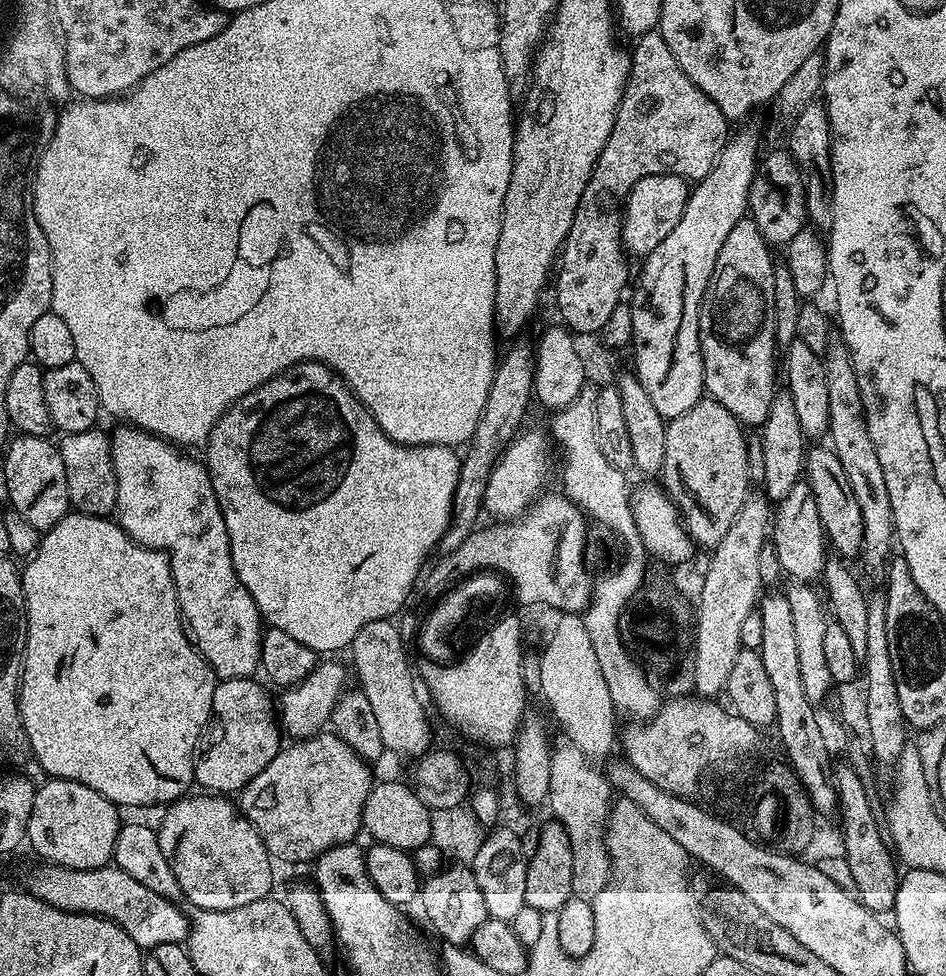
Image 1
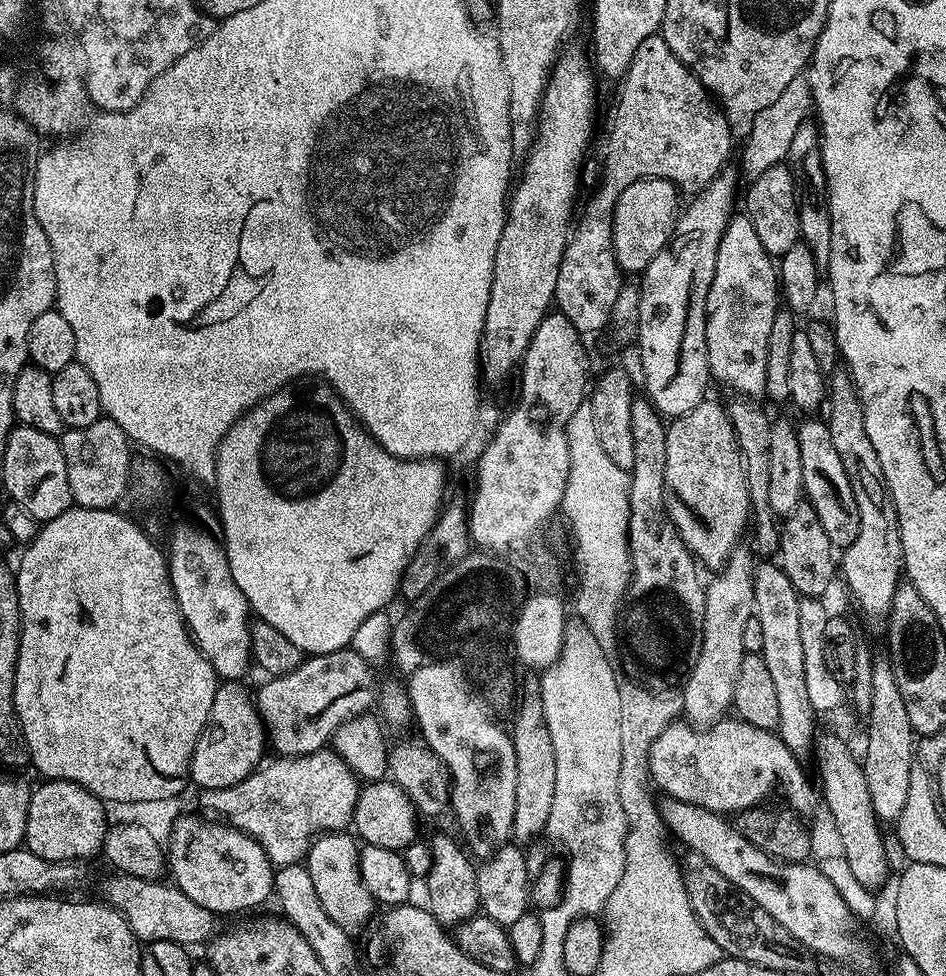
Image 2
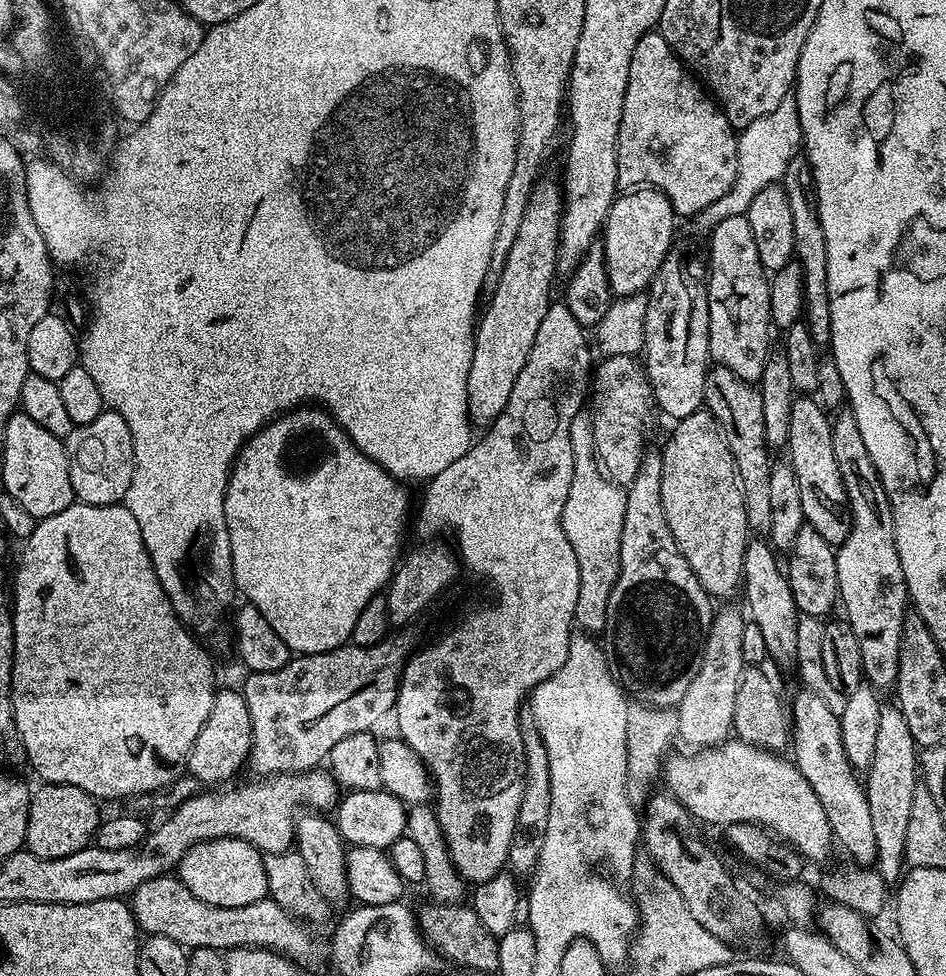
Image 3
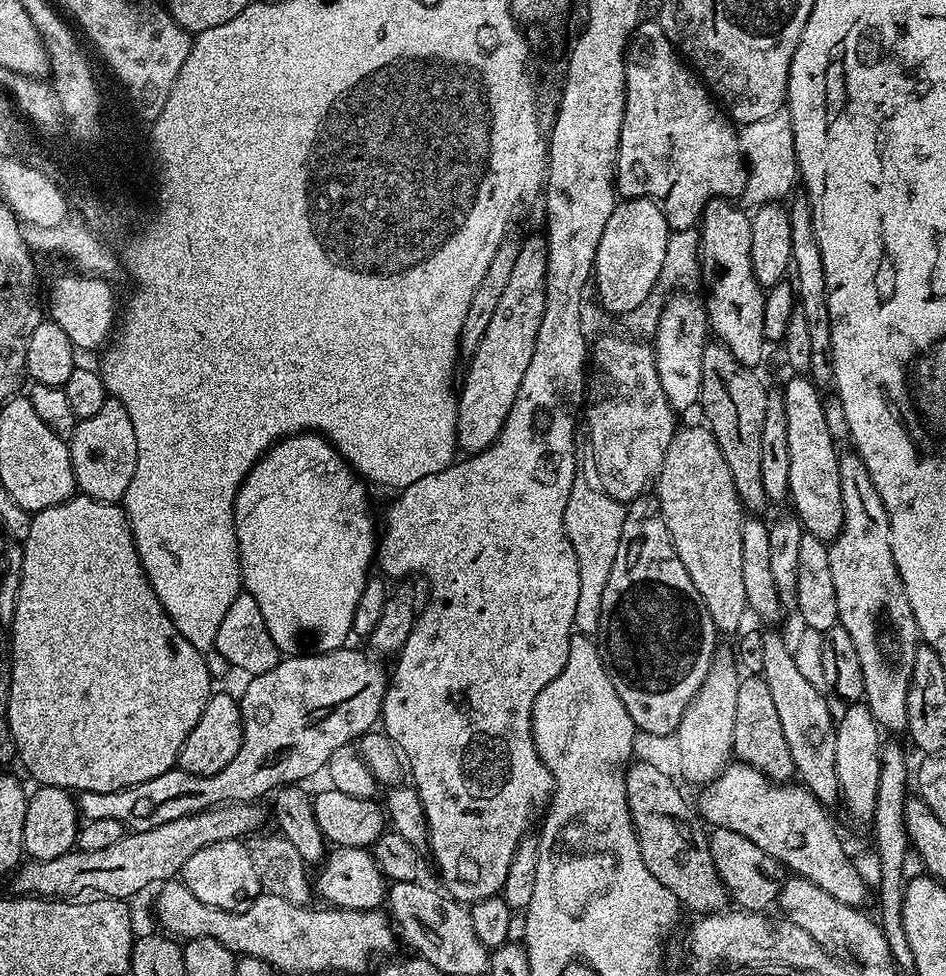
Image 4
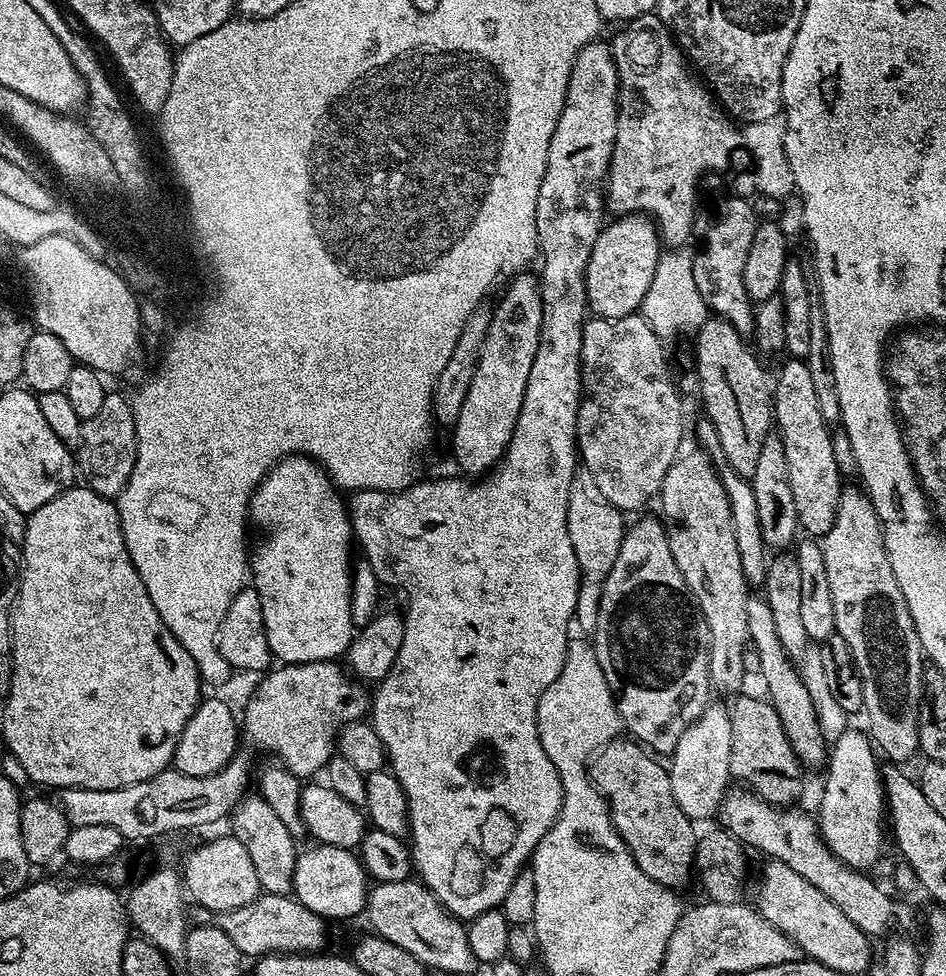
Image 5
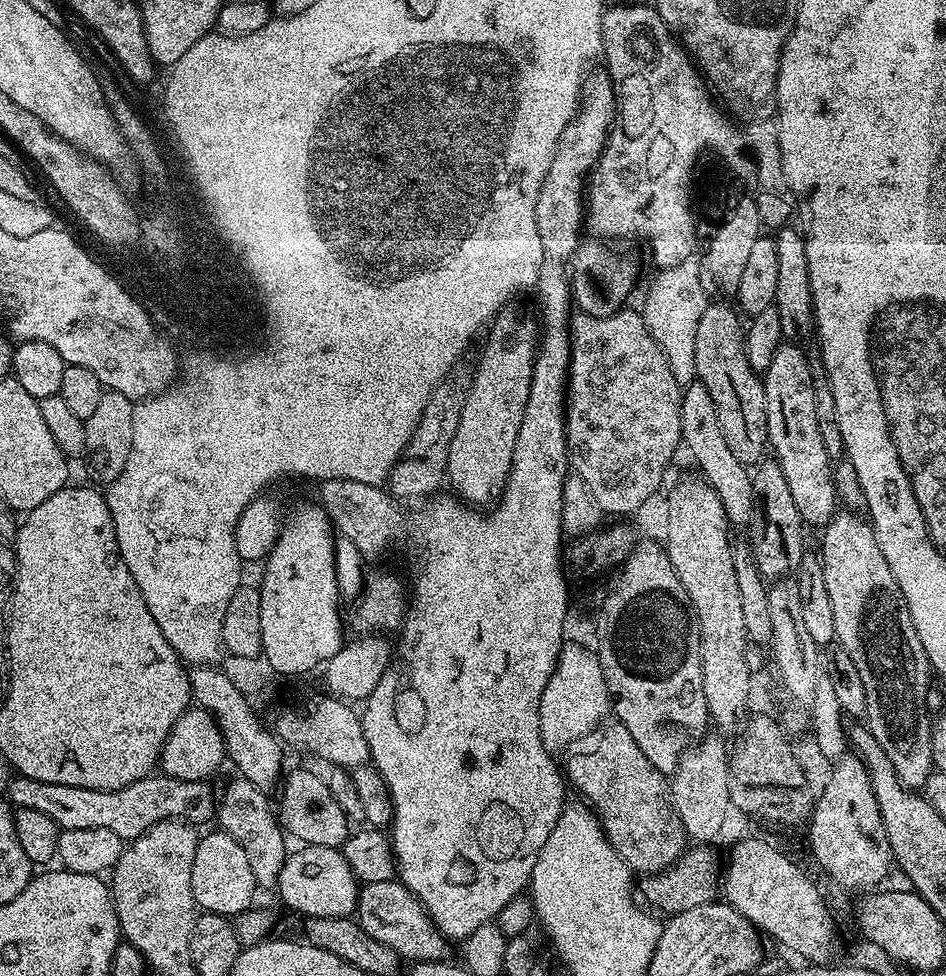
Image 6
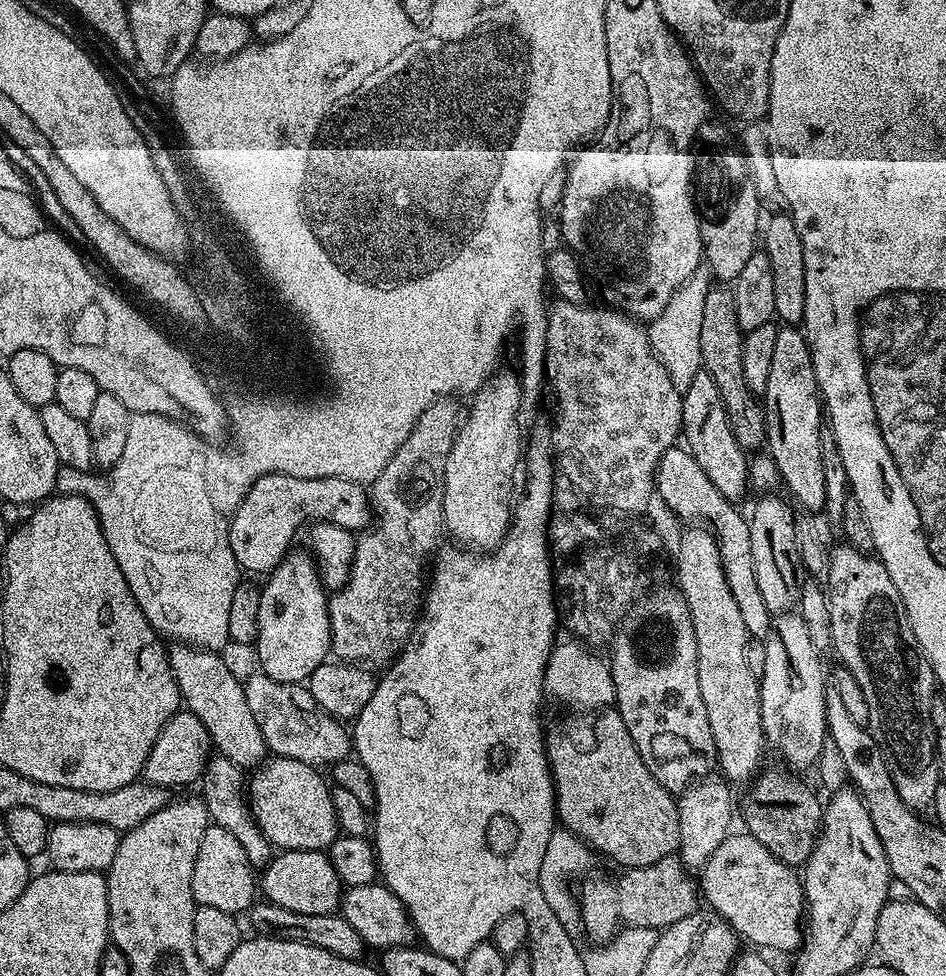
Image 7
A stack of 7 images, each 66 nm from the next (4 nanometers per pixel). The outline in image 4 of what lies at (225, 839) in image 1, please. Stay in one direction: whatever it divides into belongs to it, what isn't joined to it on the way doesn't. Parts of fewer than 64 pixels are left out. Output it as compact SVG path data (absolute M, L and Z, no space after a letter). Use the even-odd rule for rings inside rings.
M227 840L206 846L184 864L184 885L206 906L218 906L222 910L237 911L241 906L261 895L258 874L254 874L254 862L250 862L247 843Z

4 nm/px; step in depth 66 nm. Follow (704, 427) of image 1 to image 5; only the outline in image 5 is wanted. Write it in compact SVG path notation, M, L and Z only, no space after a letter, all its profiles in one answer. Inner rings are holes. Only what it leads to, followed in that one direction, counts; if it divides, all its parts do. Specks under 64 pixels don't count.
M685 451L677 456L670 470L666 470L658 505L664 511L662 523L668 530L670 554L674 554L674 562L678 562L678 570L682 570L682 578L686 578L686 586L690 586L702 610L702 618L706 618L706 630L710 634L708 678L711 687L715 691L717 688L720 692L736 694L746 682L743 652L750 644L746 614L750 585L742 574L742 558L738 554L738 542L734 542L730 502L717 465L707 452L695 451Z

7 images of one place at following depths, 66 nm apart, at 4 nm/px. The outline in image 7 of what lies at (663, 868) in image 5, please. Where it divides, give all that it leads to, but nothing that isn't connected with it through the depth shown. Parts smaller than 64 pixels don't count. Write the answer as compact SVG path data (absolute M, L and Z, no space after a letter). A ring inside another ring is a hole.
M600 710L595 714L580 714L569 724L556 724L546 732L546 747L548 749L548 767L552 770L552 784L556 788L556 814L559 823L567 828L569 832L579 836L589 848L600 852L604 856L609 856L616 864L621 864L621 869L641 868L642 866L650 866L654 862L658 862L662 858L673 855L680 847L680 815L676 809L678 800L673 793L666 790L666 786L662 786L662 782L658 782L658 778L654 778L654 774L650 774L650 770L646 766L646 762L642 762L642 754L638 754L638 750L634 746L634 738L630 738L630 730L626 730L626 722L622 722L619 712L615 710Z

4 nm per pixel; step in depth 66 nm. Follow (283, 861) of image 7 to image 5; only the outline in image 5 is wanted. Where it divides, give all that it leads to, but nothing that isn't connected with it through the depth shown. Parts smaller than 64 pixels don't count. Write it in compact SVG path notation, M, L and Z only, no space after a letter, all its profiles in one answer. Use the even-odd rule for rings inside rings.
M317 843L299 853L294 866L291 895L306 910L324 917L325 921L348 920L365 911L370 891L370 877L351 848Z

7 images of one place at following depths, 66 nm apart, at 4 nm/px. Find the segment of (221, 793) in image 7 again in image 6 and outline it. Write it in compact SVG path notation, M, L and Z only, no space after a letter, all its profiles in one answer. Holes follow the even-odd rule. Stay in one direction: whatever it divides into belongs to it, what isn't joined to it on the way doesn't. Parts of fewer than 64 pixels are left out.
M239 774L233 775L233 780L224 788L224 793L219 793L218 807L215 819L220 820L219 827L242 850L246 850L246 858L250 862L250 870L254 870L254 878L261 889L275 889L278 882L278 874L282 874L284 859L288 857L289 845L284 845L286 833L280 826L277 813L268 805L265 789L254 786L244 776Z

